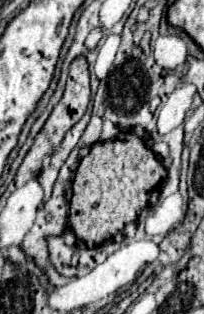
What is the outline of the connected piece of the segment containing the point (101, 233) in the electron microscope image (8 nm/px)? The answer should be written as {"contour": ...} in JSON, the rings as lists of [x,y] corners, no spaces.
{"contour":[[[123,133],[111,141],[103,141],[103,143],[95,143],[91,147],[91,151],[79,161],[79,167],[75,171],[75,179],[73,179],[73,197],[71,197],[71,205],[69,205],[69,225],[71,231],[75,233],[75,237],[85,243],[87,247],[95,247],[101,245],[103,241],[111,239],[115,233],[123,231],[123,227],[127,223],[137,221],[139,213],[147,207],[151,191],[167,177],[167,171],[163,167],[163,163],[157,159],[157,155],[147,149],[147,145],[133,133]]]}

